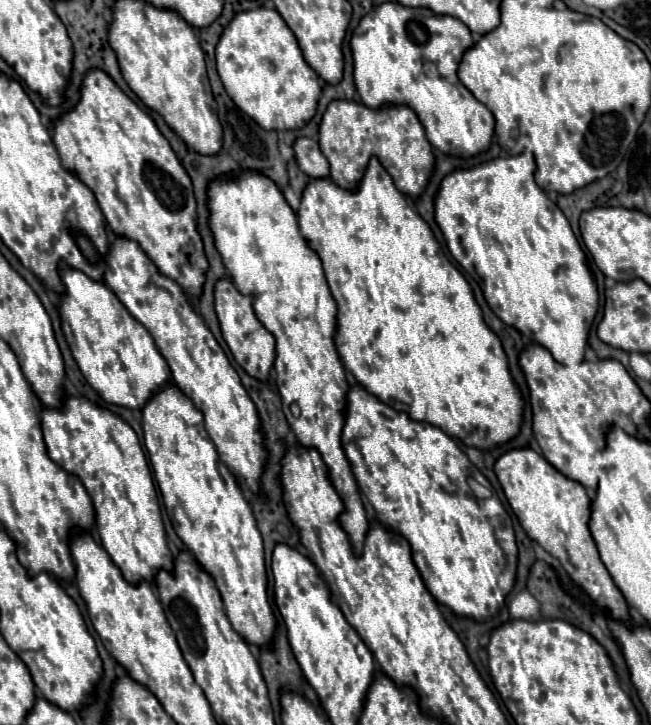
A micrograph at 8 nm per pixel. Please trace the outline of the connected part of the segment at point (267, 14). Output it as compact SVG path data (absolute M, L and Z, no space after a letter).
M257 7L251 11L241 11L229 21L217 43L217 71L225 91L229 91L229 97L237 103L237 107L241 107L243 113L247 113L259 127L265 127L267 131L301 129L315 115L317 99L321 95L319 75L303 59L295 35L275 9Z

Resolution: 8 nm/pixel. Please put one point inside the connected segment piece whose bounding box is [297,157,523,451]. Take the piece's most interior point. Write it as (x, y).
(408, 328)

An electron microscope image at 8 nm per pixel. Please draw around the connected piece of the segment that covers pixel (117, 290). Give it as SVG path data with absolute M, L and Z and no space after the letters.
M115 237L105 257L107 269L103 281L127 307L127 311L149 331L159 353L165 357L175 385L193 401L205 417L205 429L217 447L221 461L231 473L243 477L249 491L257 493L265 463L265 449L259 433L259 417L253 401L241 385L225 351L207 329L203 317L195 311L177 281L159 273L137 241Z

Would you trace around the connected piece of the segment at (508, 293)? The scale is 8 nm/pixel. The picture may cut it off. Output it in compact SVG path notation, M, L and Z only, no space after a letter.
M531 153L497 157L471 169L455 169L443 177L435 195L435 221L447 241L453 259L467 271L475 273L487 305L493 313L513 325L523 335L543 345L557 363L577 365L583 361L589 323L593 323L599 295L597 285L587 269L585 253L575 239L569 221L561 209L545 195L533 179L535 161Z

